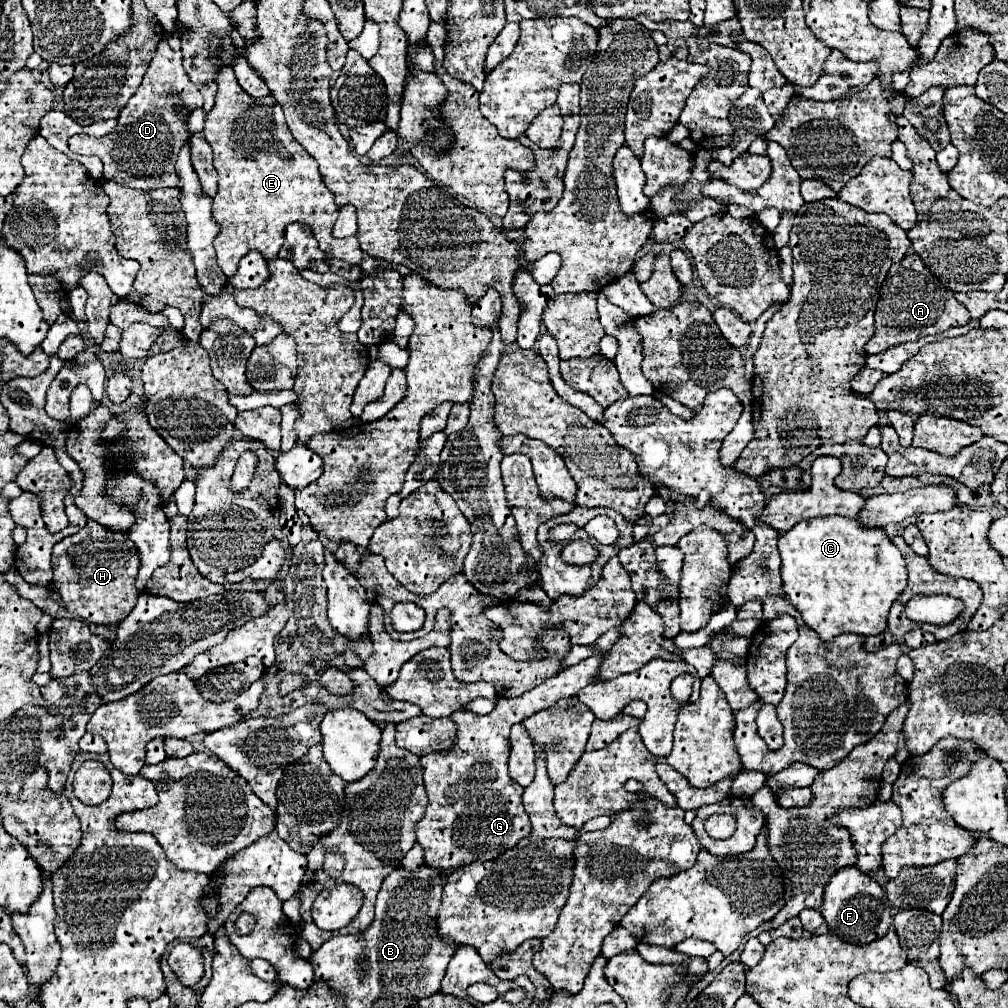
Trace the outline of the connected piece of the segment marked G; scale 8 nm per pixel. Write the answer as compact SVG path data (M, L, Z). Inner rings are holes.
M596 651L592 657L562 669L556 677L550 677L516 699L498 699L494 711L488 715L468 711L456 711L450 715L456 725L454 747L420 757L428 807L416 827L416 837L424 847L424 859L428 865L450 869L474 861L490 861L530 835L532 825L520 805L522 787L510 783L506 767L510 725L520 723L522 719L552 707L558 699L576 695L582 687L594 683L602 659L604 653Z

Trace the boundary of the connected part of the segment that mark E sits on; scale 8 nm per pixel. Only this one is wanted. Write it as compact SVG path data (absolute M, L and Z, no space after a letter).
M232 65L218 67L216 83L218 83L216 103L206 115L204 137L214 151L214 167L218 173L218 193L214 195L212 213L216 223L220 225L220 233L214 239L214 249L218 255L218 265L224 271L224 275L232 277L238 269L240 259L252 249L260 251L264 259L274 259L284 243L286 225L296 221L306 223L312 229L322 251L350 265L360 265L360 261L364 259L364 251L360 249L358 239L356 237L338 239L332 235L334 221L338 217L338 205L334 203L334 195L326 187L316 161L298 145L298 141L294 141L290 129L286 127L282 107L276 103L276 99L272 95L264 99L248 97L248 93L244 93L244 89L238 85Z

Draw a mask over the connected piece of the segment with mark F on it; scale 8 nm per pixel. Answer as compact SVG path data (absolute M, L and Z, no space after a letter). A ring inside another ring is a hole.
M858 867L840 869L824 889L822 917L830 931L846 943L864 945L884 937L892 925L890 905L886 903L884 889L874 881L874 877L862 873Z

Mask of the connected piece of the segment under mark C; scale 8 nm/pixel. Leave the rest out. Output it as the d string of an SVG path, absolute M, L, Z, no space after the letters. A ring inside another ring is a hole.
M818 517L796 523L778 539L782 557L782 583L788 601L800 611L804 623L812 627L820 639L828 641L840 633L878 635L886 629L888 609L906 585L906 565L898 547L888 539L884 529L868 529L858 521L844 517Z

